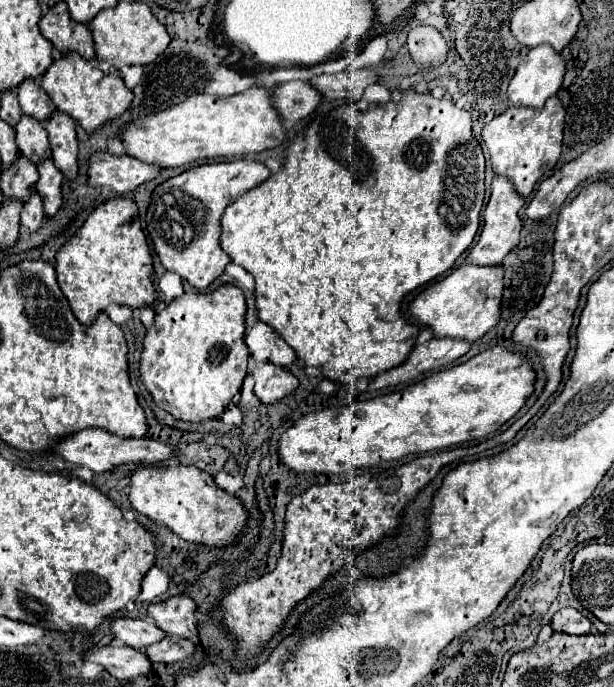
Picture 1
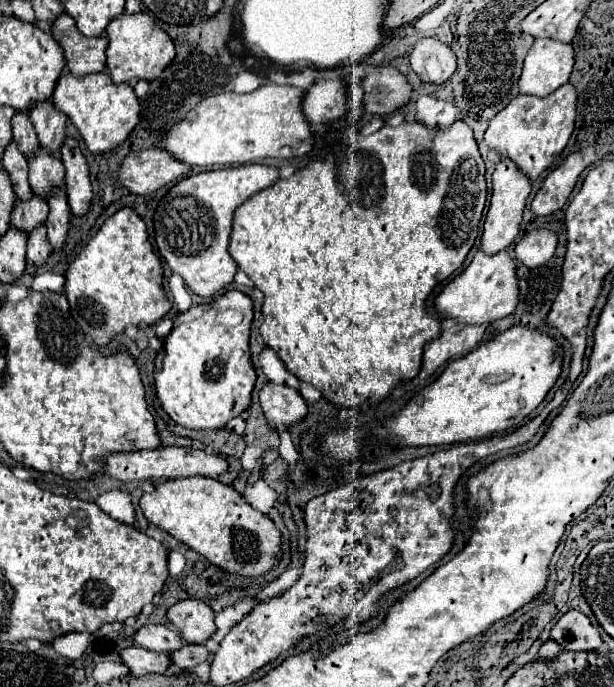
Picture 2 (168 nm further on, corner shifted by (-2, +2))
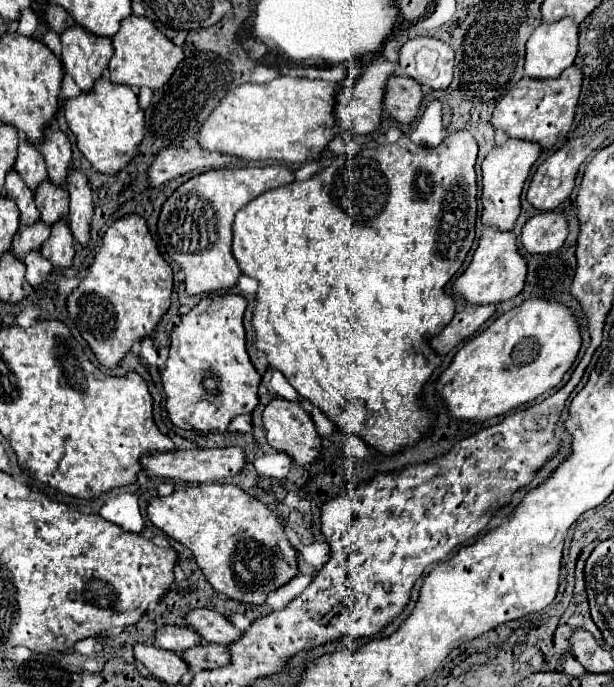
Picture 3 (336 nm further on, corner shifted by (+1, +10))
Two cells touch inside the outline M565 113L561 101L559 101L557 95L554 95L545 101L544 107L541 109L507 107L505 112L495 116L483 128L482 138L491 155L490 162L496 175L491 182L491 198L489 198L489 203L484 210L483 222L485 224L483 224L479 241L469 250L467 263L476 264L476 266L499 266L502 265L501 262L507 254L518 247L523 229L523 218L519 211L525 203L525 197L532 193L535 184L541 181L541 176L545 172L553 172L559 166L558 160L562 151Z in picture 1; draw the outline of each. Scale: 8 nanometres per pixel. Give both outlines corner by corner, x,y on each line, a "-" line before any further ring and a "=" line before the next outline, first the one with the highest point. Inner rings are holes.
554,95
545,101
544,107
541,109
507,107
505,112
495,116
482,130
484,144
491,155
490,162
493,172
510,180
517,195
522,196
523,199
532,193
535,184
541,181
541,176
545,172
553,172
559,166
558,160
562,151
565,113
561,101
559,101
557,95
=
495,175
491,182
491,198
485,208
483,215
483,229
477,244
469,250
466,262
476,266
499,266
504,258
520,243
520,235
523,229
523,218
519,211
525,200
518,196
515,187
505,177

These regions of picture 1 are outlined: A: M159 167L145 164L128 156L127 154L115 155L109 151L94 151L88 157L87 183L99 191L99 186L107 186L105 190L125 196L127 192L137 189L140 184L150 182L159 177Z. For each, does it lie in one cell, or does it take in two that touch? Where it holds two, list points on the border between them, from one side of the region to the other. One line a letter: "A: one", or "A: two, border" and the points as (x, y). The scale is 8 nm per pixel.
A: one

